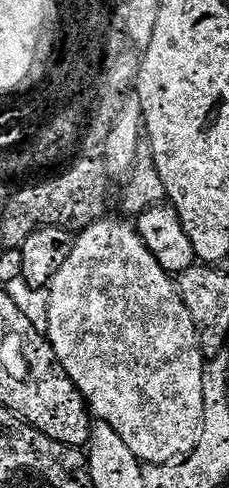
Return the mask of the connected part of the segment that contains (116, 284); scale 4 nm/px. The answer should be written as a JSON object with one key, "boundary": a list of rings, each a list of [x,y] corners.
{"boundary":[[[102,216],[87,229],[80,231],[74,237],[71,256],[67,256],[63,268],[59,268],[55,280],[51,280],[47,289],[49,291],[49,329],[47,331],[49,343],[53,345],[55,356],[63,364],[67,376],[71,376],[71,380],[88,402],[92,415],[96,419],[106,422],[111,428],[115,428],[115,432],[119,432],[119,436],[123,436],[123,444],[127,444],[127,448],[131,448],[131,452],[142,464],[177,463],[195,452],[203,433],[203,374],[207,359],[205,353],[201,351],[197,325],[195,320],[191,320],[191,312],[187,312],[187,304],[181,298],[176,281],[159,264],[159,260],[155,258],[151,248],[147,248],[136,225],[132,221],[124,222],[121,218]]]}

